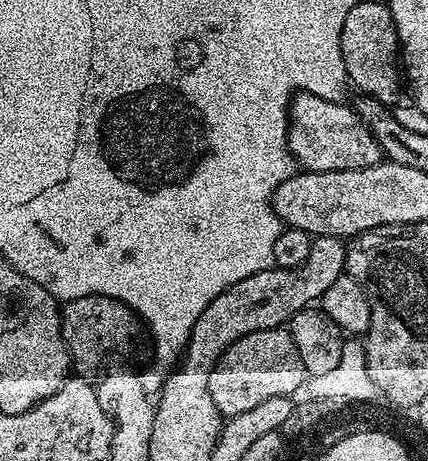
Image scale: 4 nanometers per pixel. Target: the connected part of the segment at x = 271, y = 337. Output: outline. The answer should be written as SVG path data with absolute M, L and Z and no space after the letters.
M264 325L229 343L232 344L221 353L216 368L207 372L210 397L221 416L246 413L246 409L254 409L254 405L262 405L270 397L295 396L295 391L305 386L306 372L291 330Z

